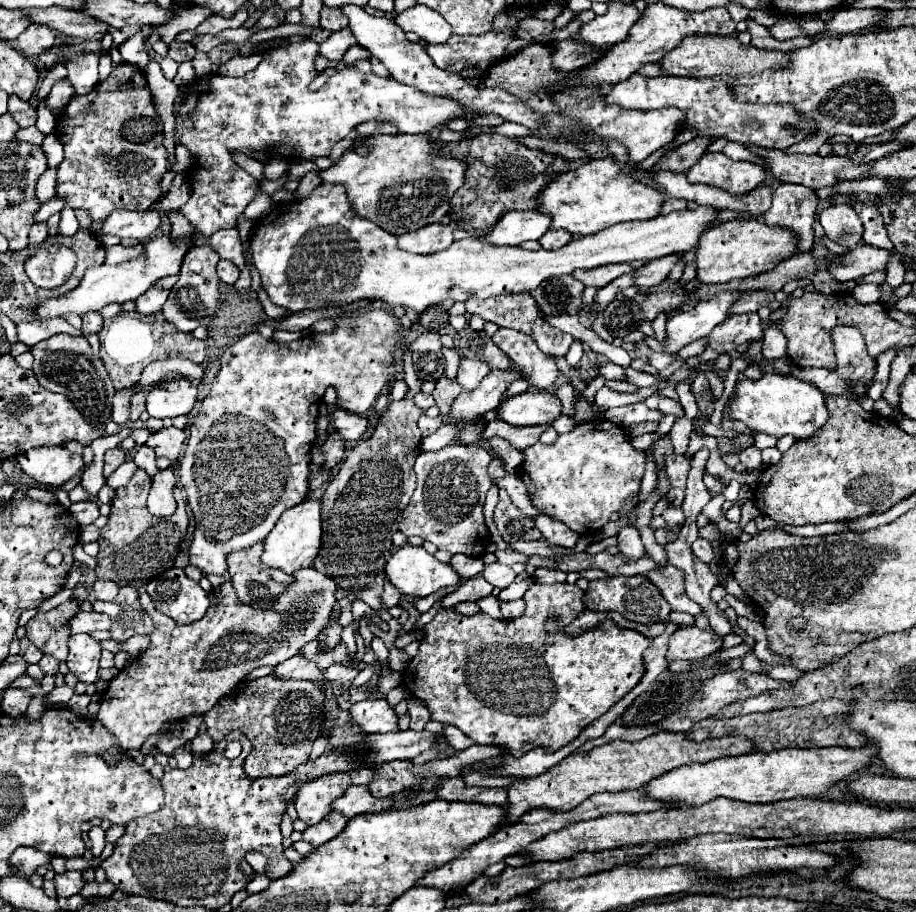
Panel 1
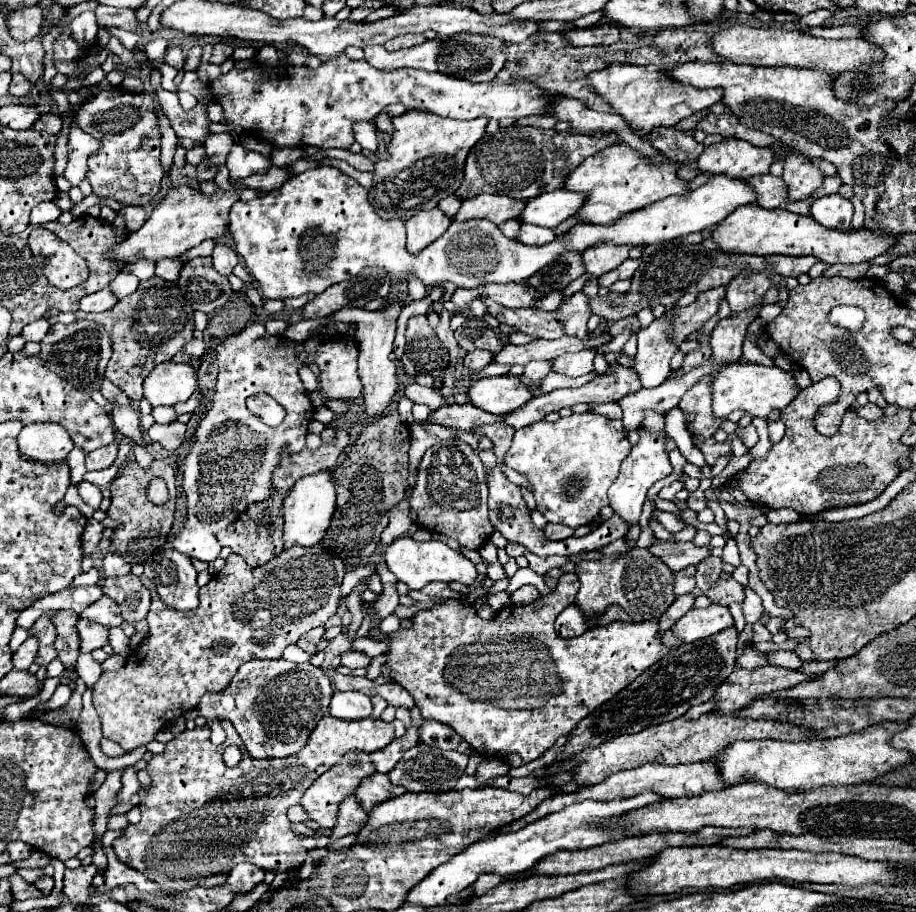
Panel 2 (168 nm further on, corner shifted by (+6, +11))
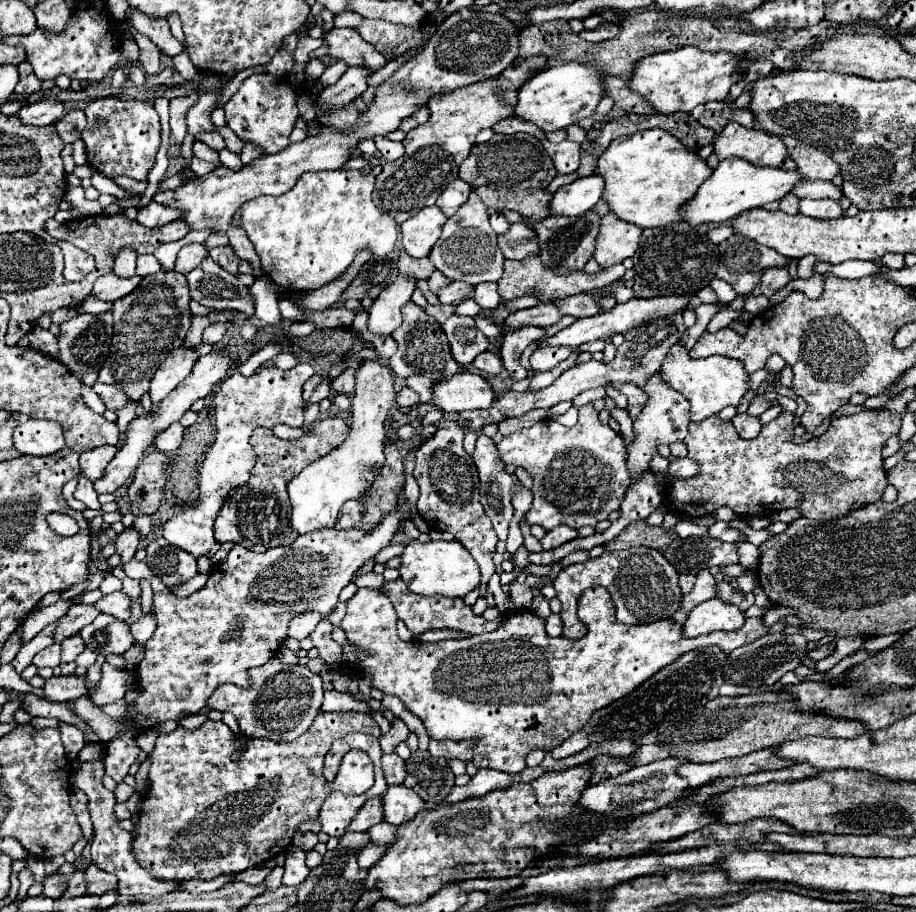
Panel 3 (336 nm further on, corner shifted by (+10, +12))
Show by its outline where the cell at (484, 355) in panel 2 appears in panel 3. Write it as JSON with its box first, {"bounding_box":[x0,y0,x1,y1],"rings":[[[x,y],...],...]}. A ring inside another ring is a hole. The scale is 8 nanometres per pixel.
{"bounding_box":[472,352,502,376],"rings":[[[482,352],[480,356],[476,356],[476,360],[472,362],[472,368],[480,370],[480,372],[486,372],[490,376],[496,376],[500,374],[502,370],[502,360],[500,356],[496,356],[494,352]]]}

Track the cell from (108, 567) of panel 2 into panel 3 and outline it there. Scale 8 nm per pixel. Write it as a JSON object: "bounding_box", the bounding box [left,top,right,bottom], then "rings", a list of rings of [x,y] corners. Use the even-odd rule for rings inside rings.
{"bounding_box":[116,528,140,564],"rings":[[[126,528],[122,534],[116,538],[116,552],[120,554],[120,564],[126,564],[134,558],[136,548],[138,548],[140,532],[136,528]]]}

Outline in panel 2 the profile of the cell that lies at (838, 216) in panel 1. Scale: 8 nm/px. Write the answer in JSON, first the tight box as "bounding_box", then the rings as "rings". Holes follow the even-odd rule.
{"bounding_box":[810,195,852,229],"rings":[[[826,195],[816,199],[810,205],[810,215],[824,227],[842,227],[850,229],[852,221],[852,203],[844,197],[836,195]]]}

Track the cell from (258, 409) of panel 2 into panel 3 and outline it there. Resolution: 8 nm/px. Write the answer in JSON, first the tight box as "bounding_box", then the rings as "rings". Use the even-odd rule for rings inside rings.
{"bounding_box":[214,418,350,552],"rings":[[[342,418],[318,420],[308,430],[308,434],[298,440],[280,440],[272,434],[272,430],[256,428],[252,432],[250,444],[254,446],[258,454],[258,462],[252,468],[248,484],[244,484],[242,488],[236,488],[228,496],[228,502],[224,504],[224,508],[220,510],[214,524],[216,542],[218,544],[232,542],[252,552],[266,552],[274,546],[292,544],[298,534],[290,526],[290,500],[288,500],[286,486],[302,468],[326,456],[334,448],[338,448],[338,444],[348,438],[348,432],[350,428]],[[284,524],[286,524],[286,530],[284,530]]]}

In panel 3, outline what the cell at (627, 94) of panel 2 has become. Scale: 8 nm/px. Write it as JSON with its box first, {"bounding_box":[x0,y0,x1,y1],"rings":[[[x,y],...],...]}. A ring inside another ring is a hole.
{"bounding_box":[628,48,742,114],"rings":[[[680,48],[674,52],[658,52],[644,56],[634,64],[628,88],[638,92],[658,114],[692,112],[698,104],[724,100],[734,82],[742,78],[740,60],[730,52],[700,52],[696,48]]]}

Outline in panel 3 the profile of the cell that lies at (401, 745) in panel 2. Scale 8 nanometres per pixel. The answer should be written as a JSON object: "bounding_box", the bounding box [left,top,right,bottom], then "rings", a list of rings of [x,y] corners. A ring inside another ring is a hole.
{"bounding_box":[382,752,406,784],"rings":[[[394,752],[384,754],[382,756],[382,772],[384,772],[388,784],[402,784],[404,776],[406,776],[404,760],[400,756],[396,756]]]}

